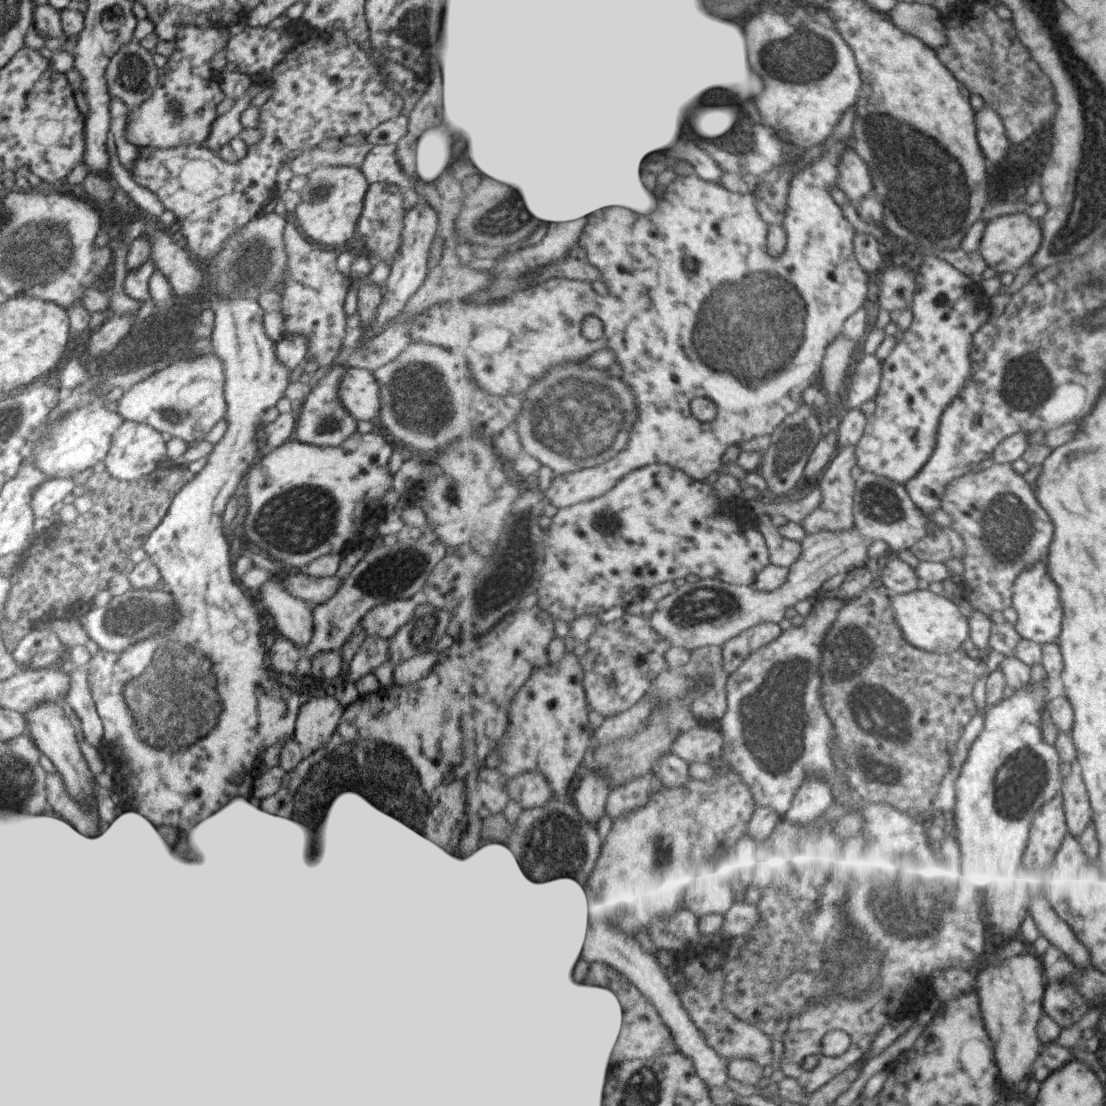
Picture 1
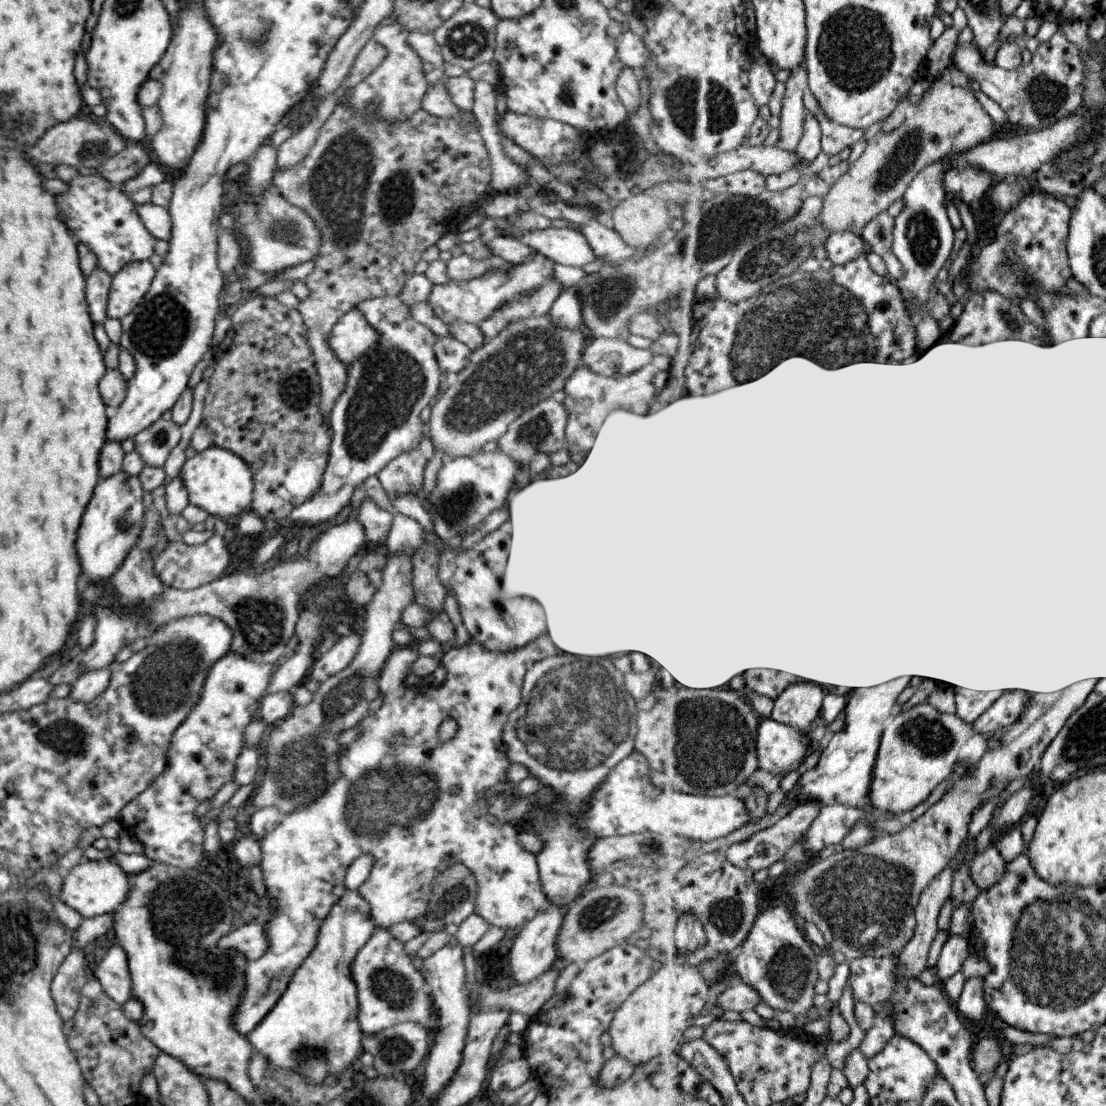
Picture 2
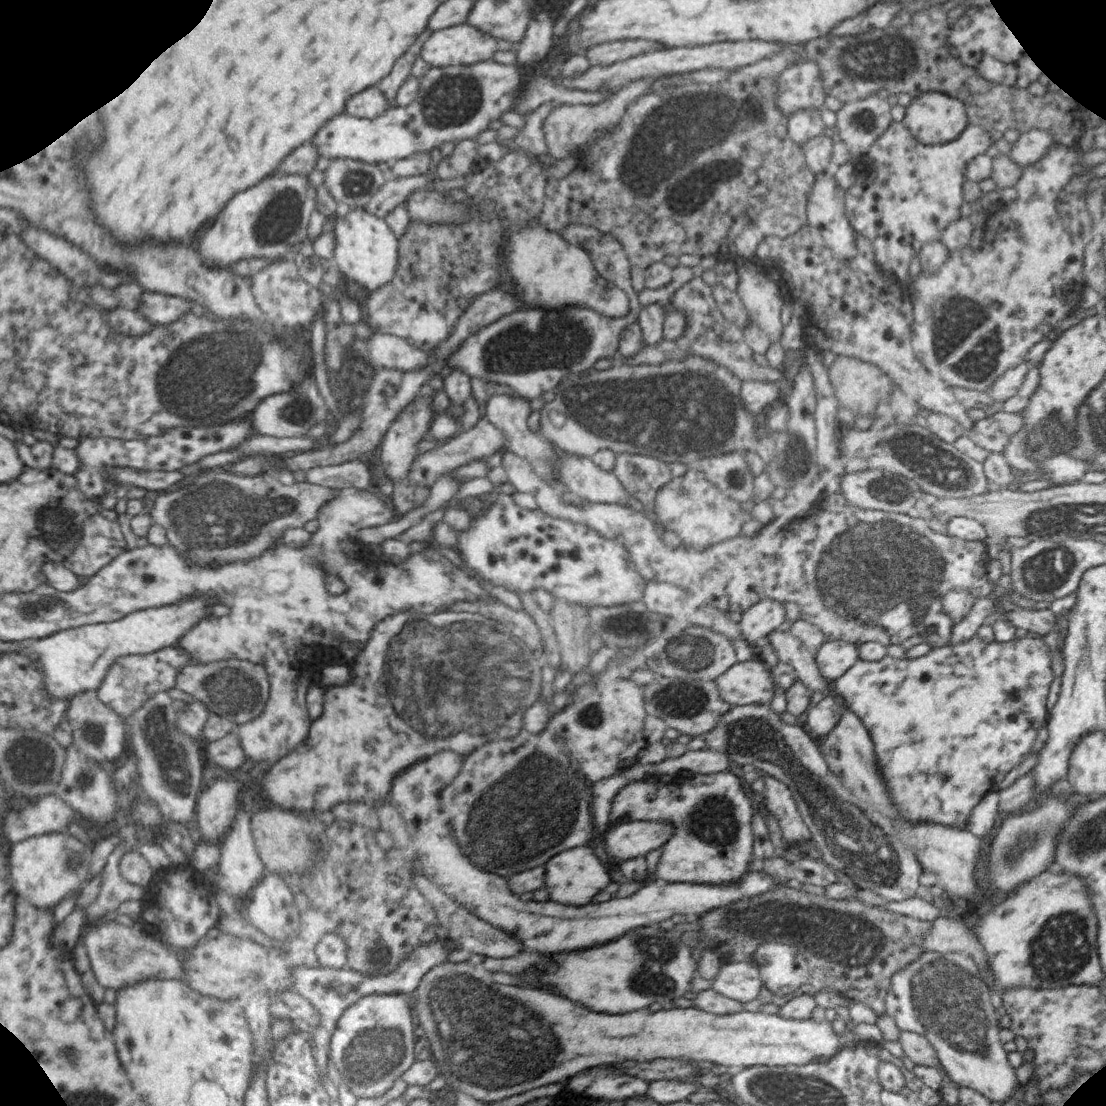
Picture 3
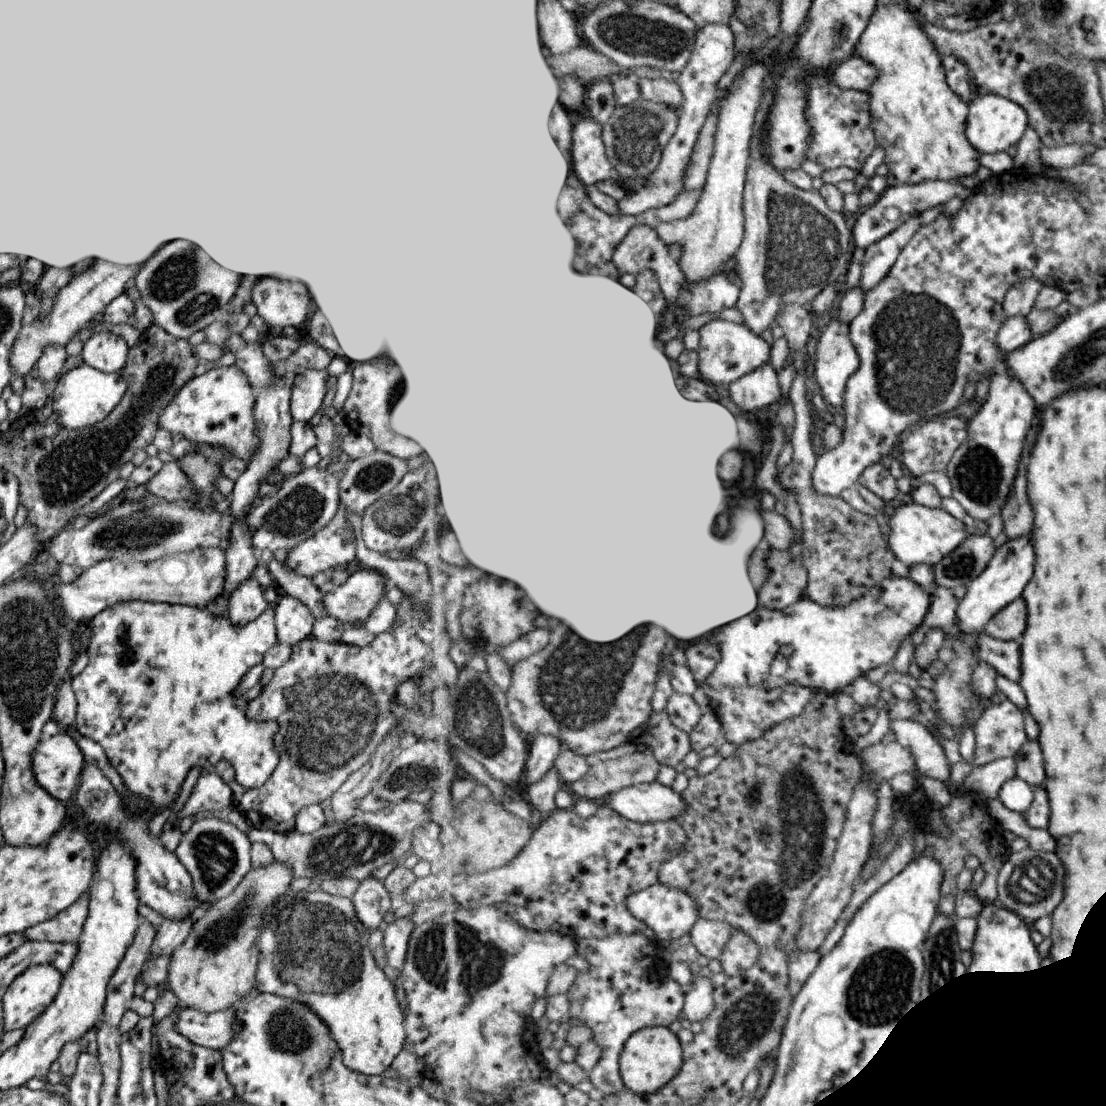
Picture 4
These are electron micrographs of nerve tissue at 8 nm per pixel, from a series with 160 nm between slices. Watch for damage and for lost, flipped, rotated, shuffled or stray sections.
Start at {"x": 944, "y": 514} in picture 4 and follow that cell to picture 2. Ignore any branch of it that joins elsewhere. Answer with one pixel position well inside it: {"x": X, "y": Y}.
{"x": 215, "y": 478}

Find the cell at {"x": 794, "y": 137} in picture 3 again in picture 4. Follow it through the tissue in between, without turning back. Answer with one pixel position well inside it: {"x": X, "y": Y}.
{"x": 742, "y": 954}

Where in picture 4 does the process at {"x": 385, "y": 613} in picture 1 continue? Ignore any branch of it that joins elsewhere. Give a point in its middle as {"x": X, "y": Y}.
{"x": 335, "y": 546}

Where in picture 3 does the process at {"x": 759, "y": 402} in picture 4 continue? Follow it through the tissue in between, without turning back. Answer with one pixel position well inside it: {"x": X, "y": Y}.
{"x": 354, "y": 473}

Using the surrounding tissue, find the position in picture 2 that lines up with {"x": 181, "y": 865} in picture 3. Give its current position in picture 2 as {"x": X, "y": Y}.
{"x": 539, "y": 1030}

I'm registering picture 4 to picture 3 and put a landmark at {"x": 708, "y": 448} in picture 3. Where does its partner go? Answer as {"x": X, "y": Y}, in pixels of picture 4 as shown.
{"x": 545, "y": 664}

